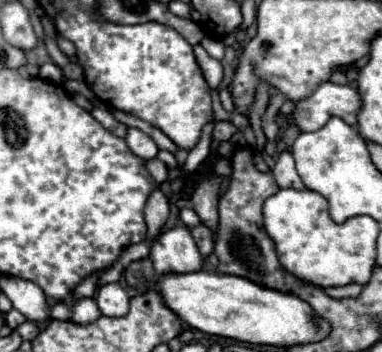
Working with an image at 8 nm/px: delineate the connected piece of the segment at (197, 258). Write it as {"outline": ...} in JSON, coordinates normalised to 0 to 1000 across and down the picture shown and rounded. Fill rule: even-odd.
{"outline":[[[455,645],[424,662],[393,707],[393,736],[414,781],[513,776],[534,759],[534,730],[487,645]]]}

